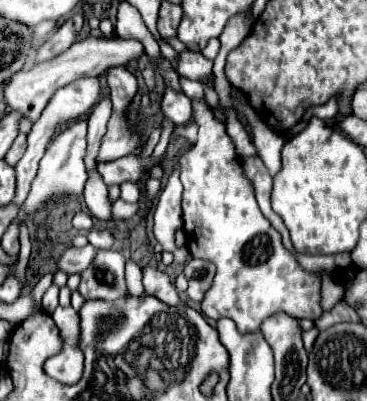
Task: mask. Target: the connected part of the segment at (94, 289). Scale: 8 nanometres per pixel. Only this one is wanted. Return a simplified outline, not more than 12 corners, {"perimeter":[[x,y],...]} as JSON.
{"perimeter":[[99,250],[81,272],[83,298],[127,296],[125,258]]}

